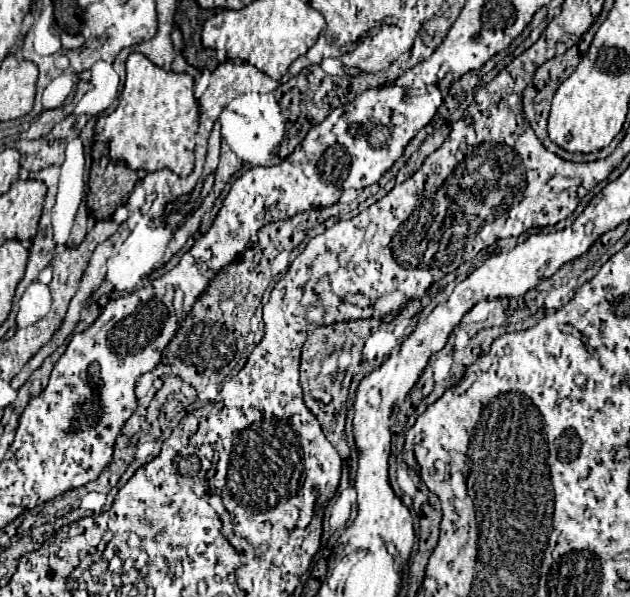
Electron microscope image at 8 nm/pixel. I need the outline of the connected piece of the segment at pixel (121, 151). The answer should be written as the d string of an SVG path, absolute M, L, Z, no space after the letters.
M130 54L126 60L126 84L120 104L112 114L100 116L96 134L108 142L114 164L124 162L132 170L156 172L162 168L178 176L188 176L194 168L194 134L198 128L198 102L194 98L194 80L188 74L166 72L154 66L142 54Z

